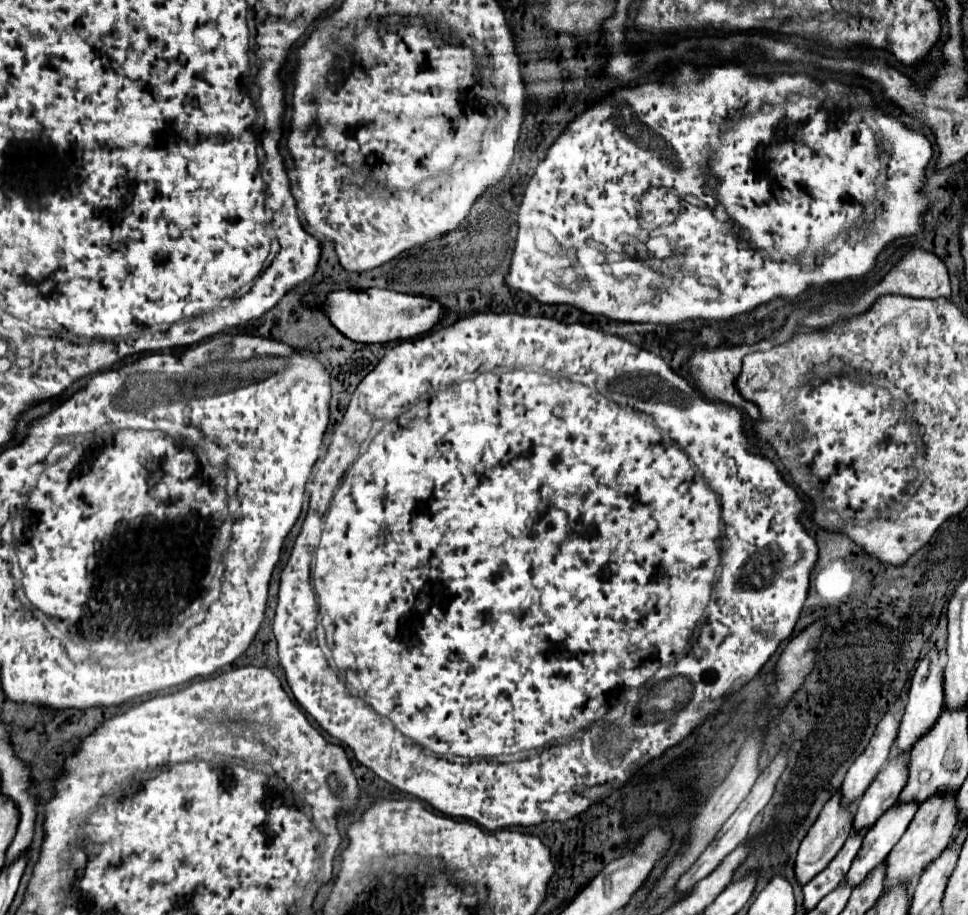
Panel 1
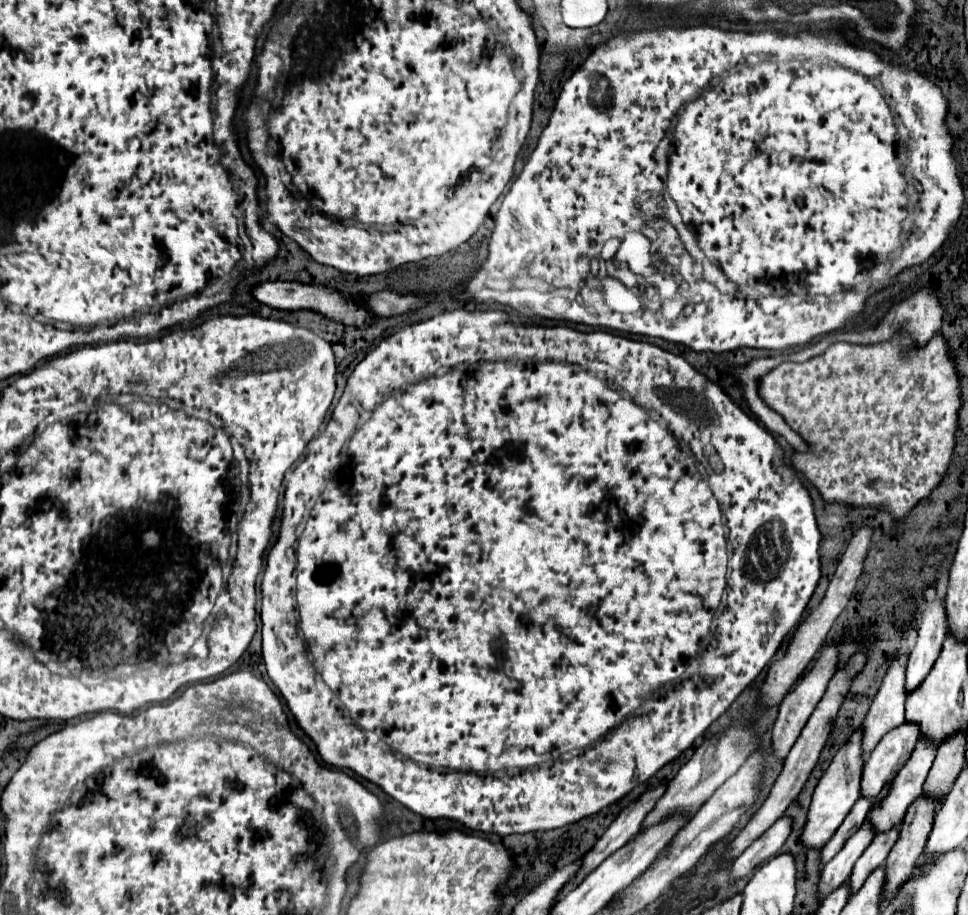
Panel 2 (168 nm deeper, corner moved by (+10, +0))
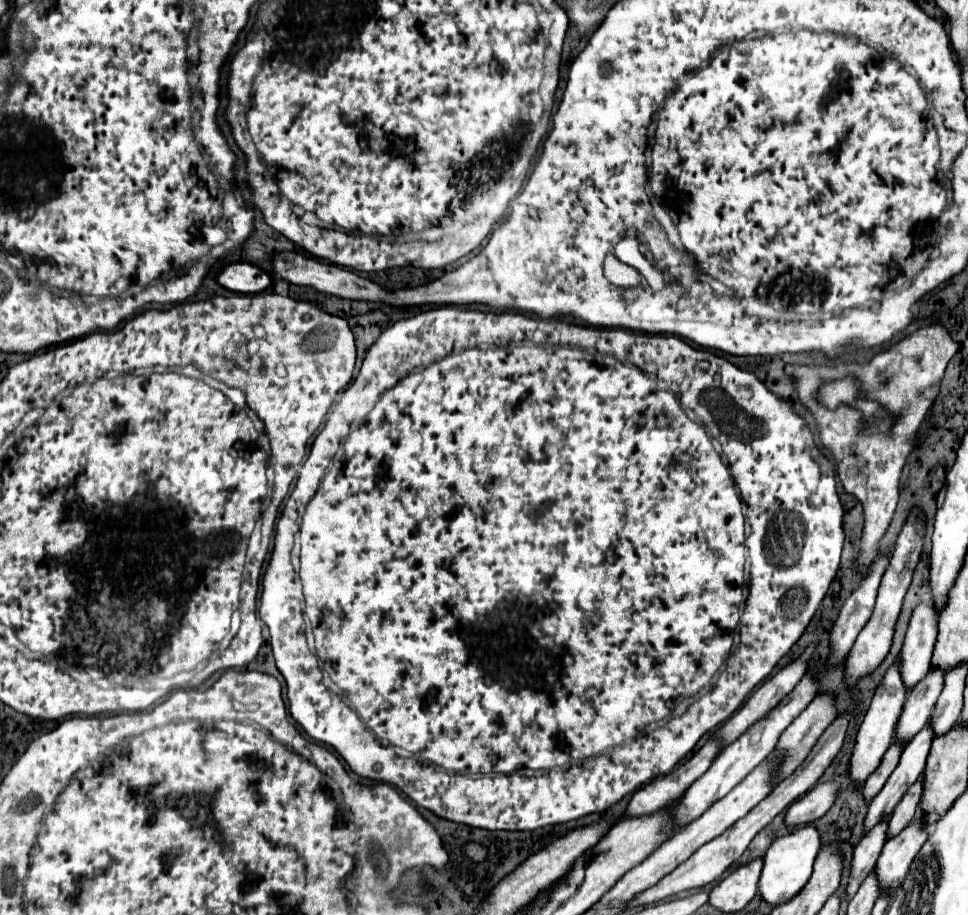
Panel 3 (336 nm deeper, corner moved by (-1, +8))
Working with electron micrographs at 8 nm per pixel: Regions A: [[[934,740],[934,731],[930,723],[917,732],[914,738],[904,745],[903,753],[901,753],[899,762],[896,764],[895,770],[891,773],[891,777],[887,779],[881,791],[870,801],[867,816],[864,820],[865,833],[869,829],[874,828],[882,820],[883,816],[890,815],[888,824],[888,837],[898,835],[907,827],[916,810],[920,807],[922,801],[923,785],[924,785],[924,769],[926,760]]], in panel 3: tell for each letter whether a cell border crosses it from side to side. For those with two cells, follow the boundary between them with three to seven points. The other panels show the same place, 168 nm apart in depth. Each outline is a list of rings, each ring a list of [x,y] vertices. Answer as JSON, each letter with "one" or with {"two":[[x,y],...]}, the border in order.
{"A":{"two":[[922,774],[902,794],[890,815]]}}

